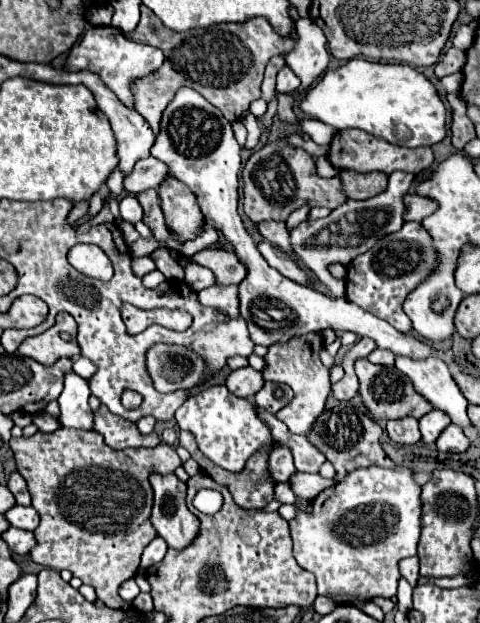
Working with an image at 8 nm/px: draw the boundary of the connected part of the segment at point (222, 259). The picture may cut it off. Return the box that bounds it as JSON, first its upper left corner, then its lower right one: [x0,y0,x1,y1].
[188,249,247,285]

